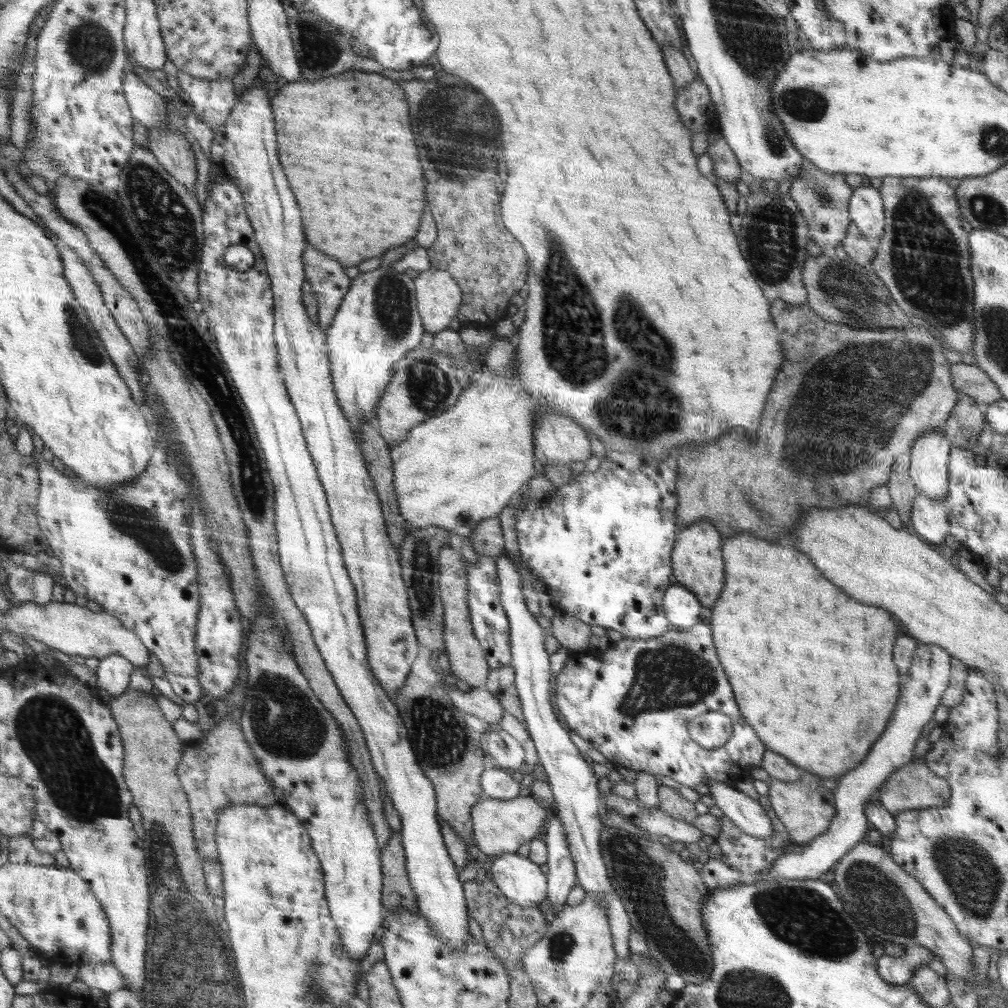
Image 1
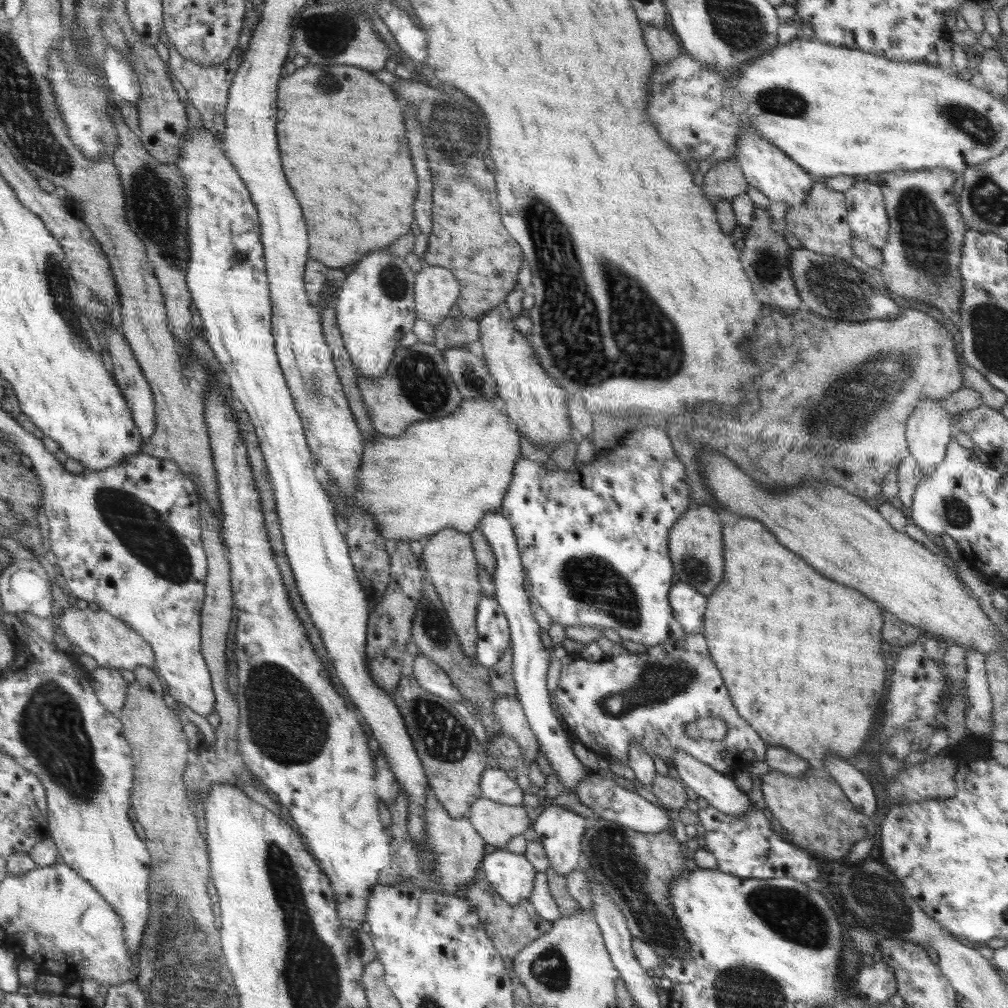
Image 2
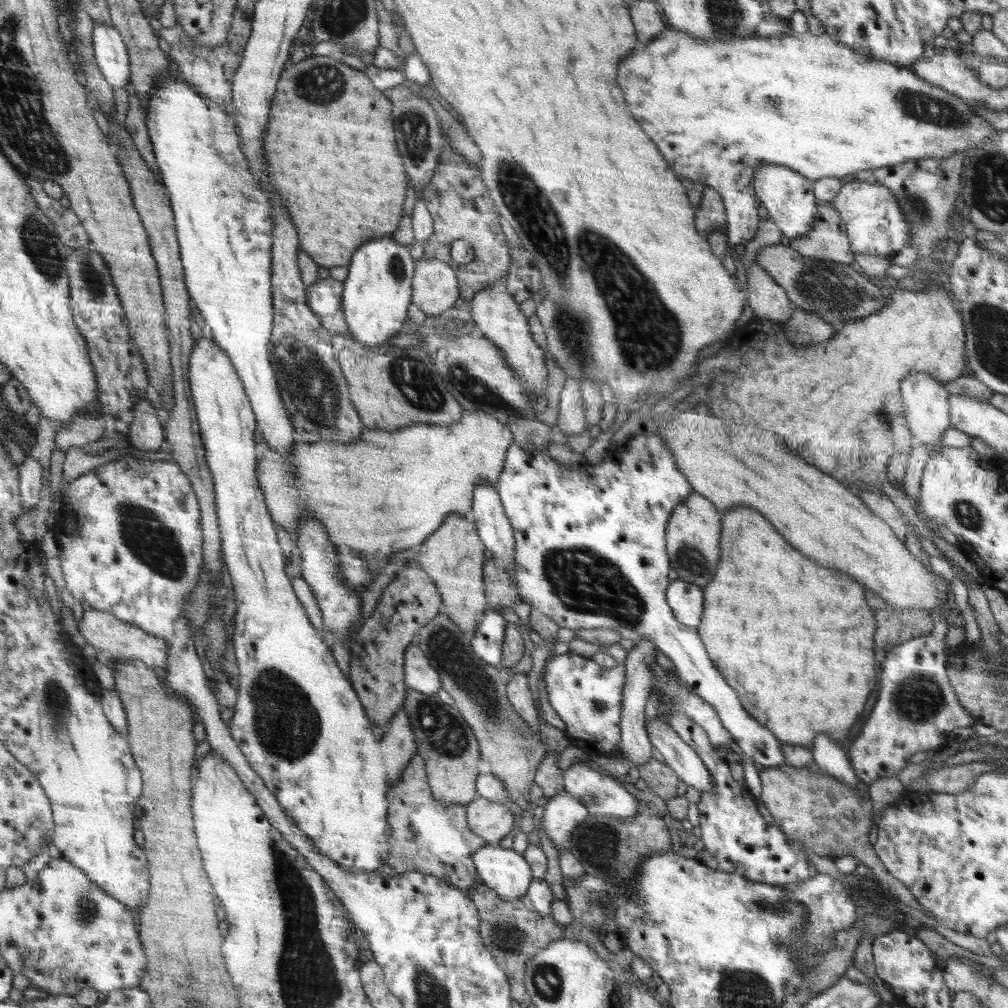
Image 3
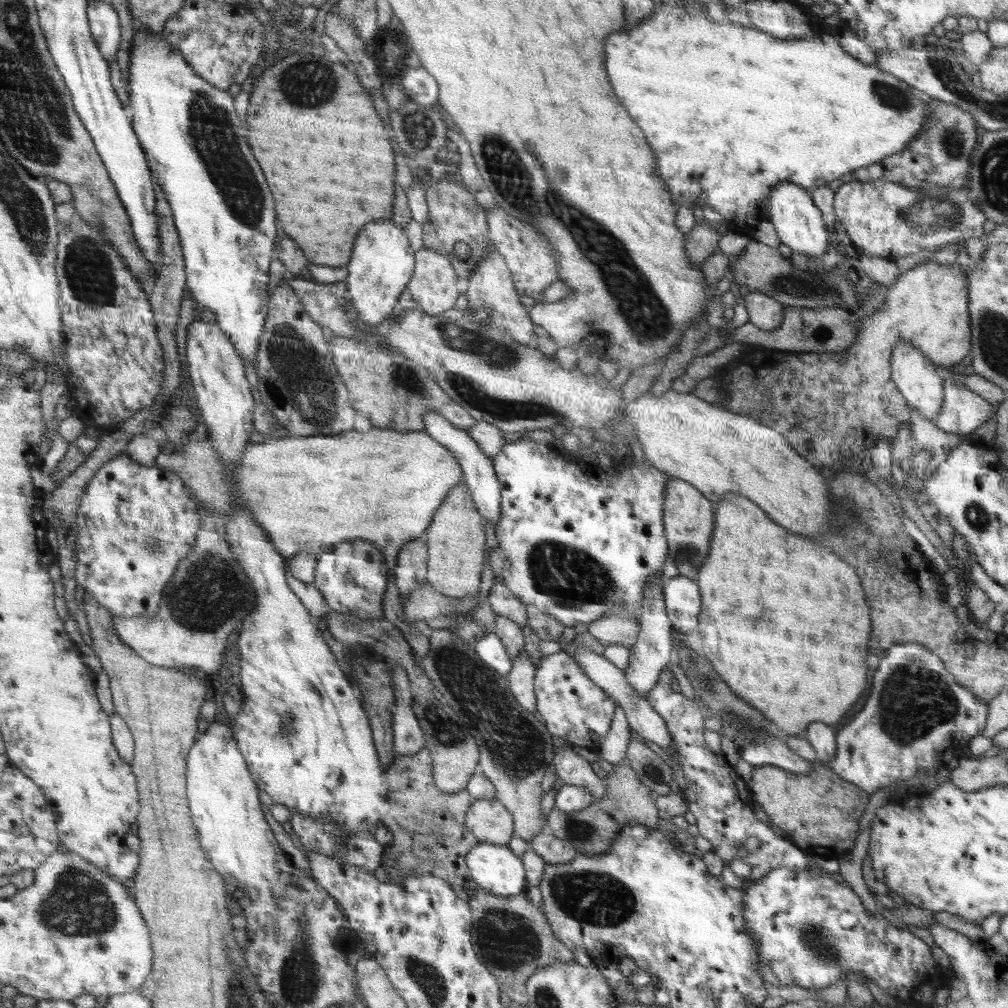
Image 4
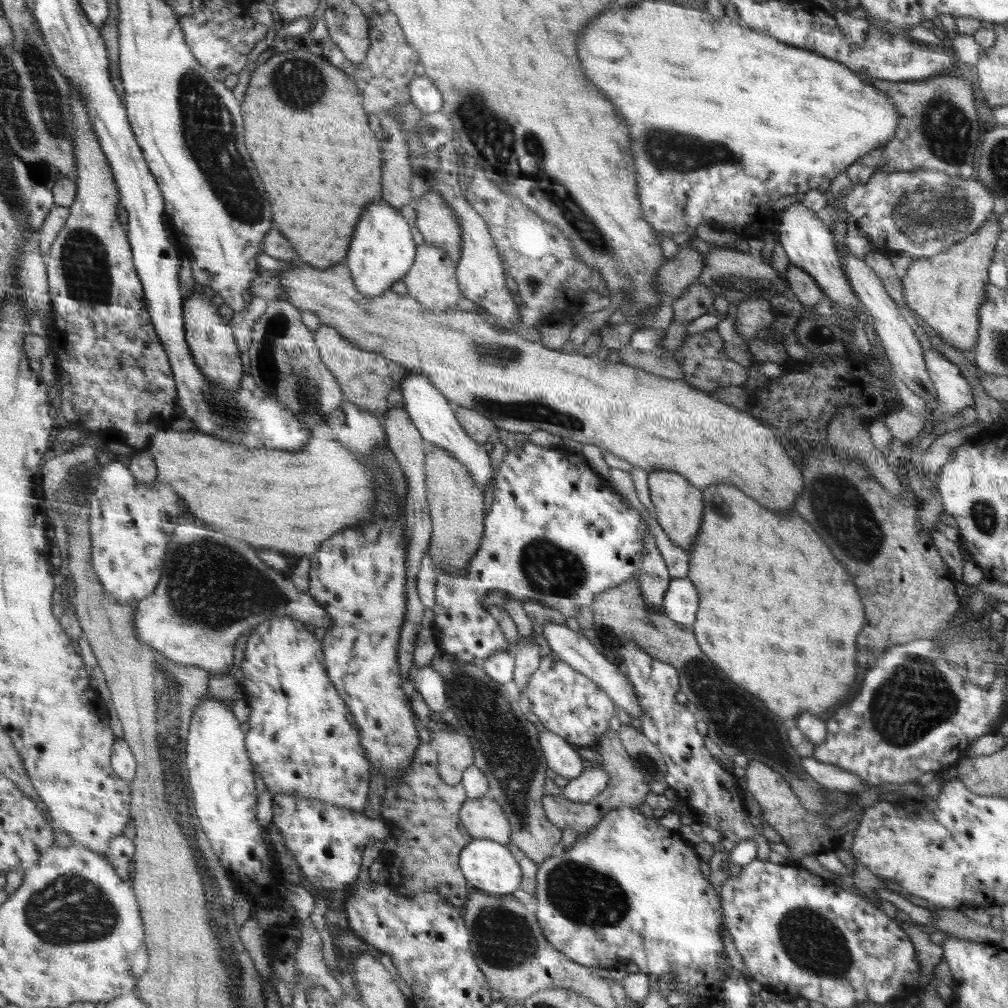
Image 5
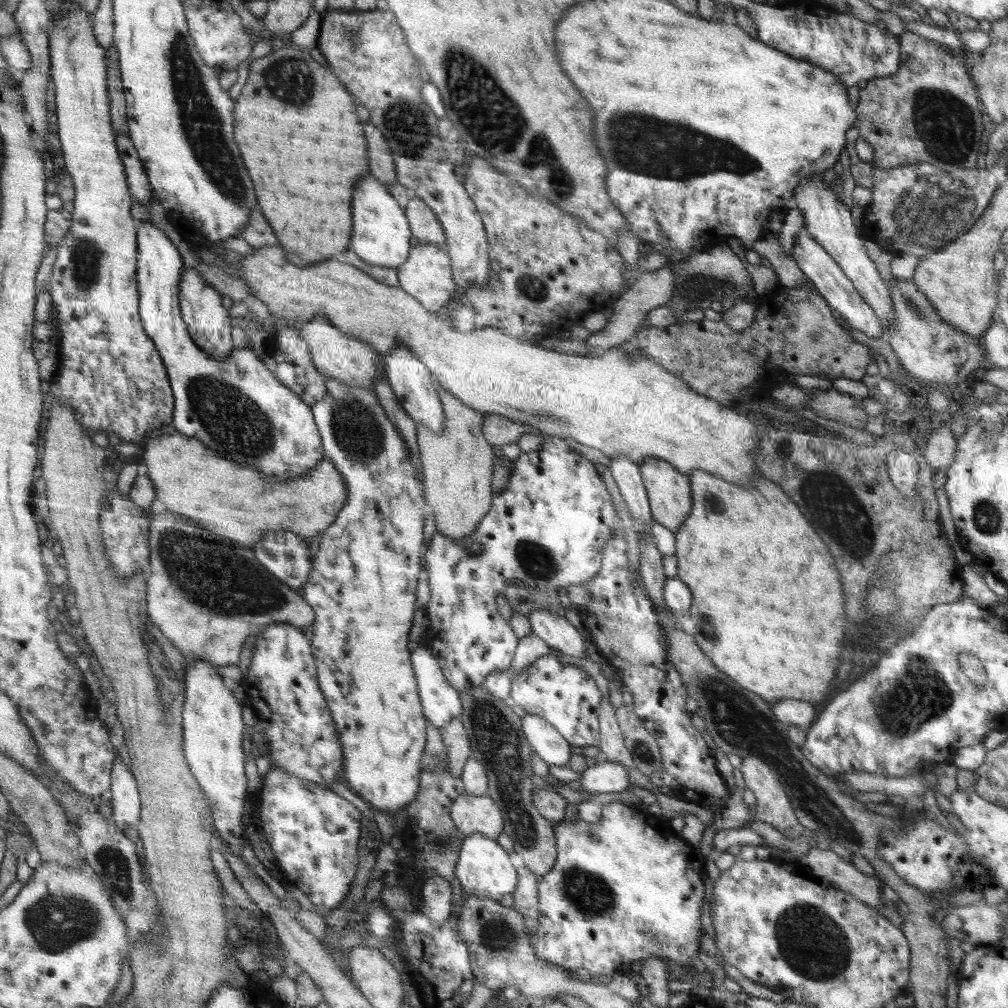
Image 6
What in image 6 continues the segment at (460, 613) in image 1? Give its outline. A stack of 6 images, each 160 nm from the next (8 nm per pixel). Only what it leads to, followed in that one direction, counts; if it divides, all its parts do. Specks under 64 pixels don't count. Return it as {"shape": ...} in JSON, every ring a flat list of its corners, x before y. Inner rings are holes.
{"shape":[[433,381,433,385,442,403,445,421,443,429,438,432,417,424,423,484,426,485,426,500,431,506,430,514,435,518,435,530,452,537,452,540,460,540,477,530,486,512,493,506,490,480,494,452,484,435,486,414,465,405,439,382]]}

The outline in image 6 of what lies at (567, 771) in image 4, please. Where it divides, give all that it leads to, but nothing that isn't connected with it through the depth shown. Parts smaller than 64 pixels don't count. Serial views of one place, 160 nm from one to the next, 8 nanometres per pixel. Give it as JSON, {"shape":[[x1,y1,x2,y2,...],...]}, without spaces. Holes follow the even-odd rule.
{"shape":[[522,713,521,725,526,741,544,762,554,766,568,766,572,747,561,734,541,716]]}

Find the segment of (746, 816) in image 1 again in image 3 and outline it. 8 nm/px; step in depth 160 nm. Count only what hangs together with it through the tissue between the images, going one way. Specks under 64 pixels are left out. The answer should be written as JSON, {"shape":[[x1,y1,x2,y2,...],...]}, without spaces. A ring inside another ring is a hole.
{"shape":[[662,719,645,721,645,729,654,748,664,757,665,763,679,776,684,786,694,786,702,793,713,789,710,771,698,754,689,748,676,732]]}

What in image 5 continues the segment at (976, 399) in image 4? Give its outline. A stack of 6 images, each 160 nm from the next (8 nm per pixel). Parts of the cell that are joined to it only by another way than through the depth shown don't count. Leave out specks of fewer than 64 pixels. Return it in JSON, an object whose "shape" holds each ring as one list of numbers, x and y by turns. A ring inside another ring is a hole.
{"shape":[[923,349,923,355,928,376,937,392,934,417,944,420,965,408,974,409,973,392,958,366,932,349]]}

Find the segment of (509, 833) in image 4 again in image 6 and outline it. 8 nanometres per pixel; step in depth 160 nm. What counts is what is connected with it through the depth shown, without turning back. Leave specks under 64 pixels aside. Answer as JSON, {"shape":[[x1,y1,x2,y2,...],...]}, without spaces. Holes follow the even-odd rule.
{"shape":[[462,794,454,800,452,819,464,837,480,833,494,840,503,832,503,816,489,794]]}

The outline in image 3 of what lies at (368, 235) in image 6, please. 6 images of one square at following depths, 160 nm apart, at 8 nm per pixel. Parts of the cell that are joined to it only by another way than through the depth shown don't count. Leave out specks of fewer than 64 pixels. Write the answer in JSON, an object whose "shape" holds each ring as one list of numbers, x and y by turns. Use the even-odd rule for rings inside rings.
{"shape":[[390,238,370,240,366,248,358,248,348,275,343,280,341,308,349,331,356,342,370,346,375,353,386,346,388,340,402,331,410,306,410,280,413,280,414,260,408,254,408,246,402,246]]}

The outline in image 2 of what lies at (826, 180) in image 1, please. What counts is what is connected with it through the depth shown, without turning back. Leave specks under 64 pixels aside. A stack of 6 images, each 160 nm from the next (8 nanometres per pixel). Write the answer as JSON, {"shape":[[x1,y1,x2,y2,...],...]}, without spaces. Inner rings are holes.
{"shape":[[814,179,806,200,803,200,803,203,798,206,788,207,785,218,788,231,800,240,804,249,819,255,829,255,846,260,853,257,853,248,851,247,853,236,847,221,844,194,826,189,824,182]]}

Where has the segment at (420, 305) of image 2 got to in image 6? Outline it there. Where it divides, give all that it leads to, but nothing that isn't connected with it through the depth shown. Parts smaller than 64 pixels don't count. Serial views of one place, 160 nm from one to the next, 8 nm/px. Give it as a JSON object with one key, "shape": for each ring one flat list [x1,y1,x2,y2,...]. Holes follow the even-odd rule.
{"shape":[[434,243,418,244,409,252,409,255,408,262,397,268,397,286,417,297,427,310,437,314,455,293,456,284,452,282,450,258,446,252,440,250,440,246,434,246]]}

